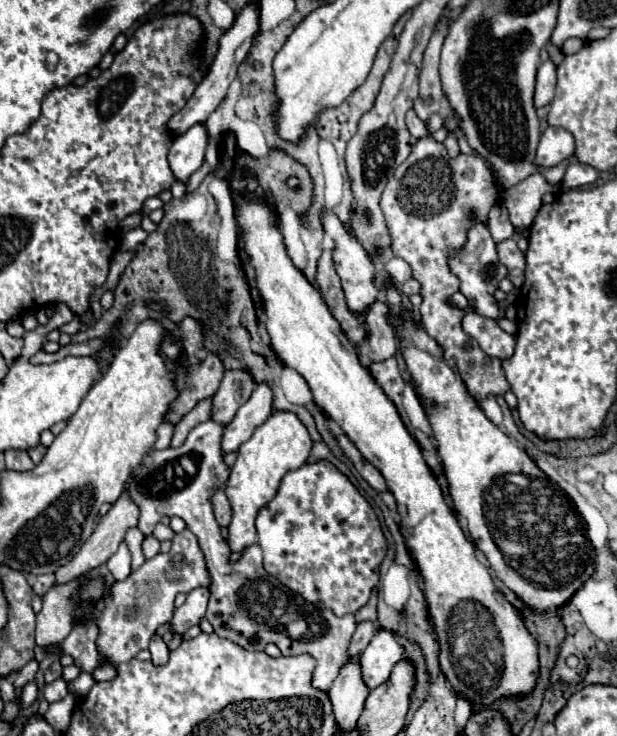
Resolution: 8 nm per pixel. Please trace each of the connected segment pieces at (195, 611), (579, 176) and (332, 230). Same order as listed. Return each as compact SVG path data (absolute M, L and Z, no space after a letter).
M195 588L187 594L187 602L175 610L171 618L171 630L177 634L187 632L191 626L199 624L201 618L207 612L209 602L209 590L207 588Z
M569 164L567 172L563 176L563 186L565 188L581 188L587 184L593 184L597 180L597 170L587 166L587 164Z
M331 212L325 214L323 218L323 228L325 232L335 240L335 254L333 254L333 260L335 260L335 268L337 268L337 274L341 276L341 284L343 284L343 292L345 292L345 300L347 300L347 306L351 308L351 312L355 312L357 316L361 314L367 314L371 304L375 304L377 296L379 296L379 286L375 282L375 264L371 262L371 258L367 256L367 252L363 250L363 246L351 236L351 232L339 222L339 218Z

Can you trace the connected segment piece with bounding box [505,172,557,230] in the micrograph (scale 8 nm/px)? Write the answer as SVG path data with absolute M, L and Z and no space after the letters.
M531 174L523 182L515 184L507 190L505 206L509 212L509 220L515 230L525 230L531 226L539 206L541 198L547 192L557 192L557 184L549 184L543 174Z

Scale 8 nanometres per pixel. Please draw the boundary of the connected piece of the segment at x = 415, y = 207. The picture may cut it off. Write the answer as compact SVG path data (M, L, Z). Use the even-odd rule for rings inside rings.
M429 132L427 136L419 138L409 154L409 158L397 166L395 174L389 178L383 196L381 196L381 210L385 214L387 220L387 228L393 240L393 254L403 258L411 268L413 268L413 278L421 284L421 296L423 296L423 304L419 308L421 320L419 326L443 348L443 356L445 358L453 358L455 366L465 382L467 392L477 400L483 402L489 396L497 396L497 394L505 394L509 390L509 384L503 376L501 370L501 360L499 358L491 358L487 356L475 338L471 338L461 322L465 316L465 310L451 306L447 300L451 294L455 294L459 290L459 278L451 272L449 268L449 258L455 256L467 242L467 228L471 228L471 224L481 222L487 224L487 216L489 210L495 206L495 202L499 202L499 188L495 186L493 174L487 168L487 164L479 158L479 156L467 156L467 154L459 154L459 156L449 156L447 148L437 142L433 138L433 134Z

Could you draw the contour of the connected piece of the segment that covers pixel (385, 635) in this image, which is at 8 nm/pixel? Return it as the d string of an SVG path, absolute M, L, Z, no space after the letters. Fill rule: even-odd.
M381 628L361 654L365 684L369 688L377 688L379 684L383 684L389 678L391 668L403 658L403 652L405 650L397 642L397 634Z

